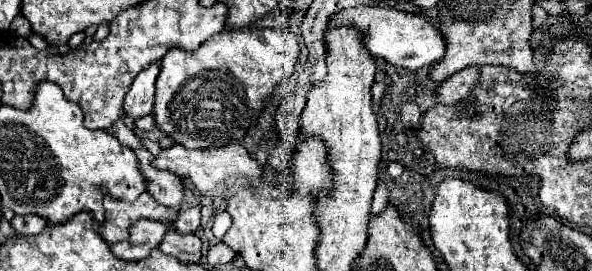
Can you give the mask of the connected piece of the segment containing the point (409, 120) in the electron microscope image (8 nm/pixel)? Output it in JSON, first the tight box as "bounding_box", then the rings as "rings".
{"bounding_box":[402,102,421,126],"rings":[[[416,102],[404,104],[404,108],[402,108],[402,120],[404,120],[404,124],[408,124],[408,126],[418,126],[418,124],[420,124],[420,115],[421,112],[418,110]]]}

